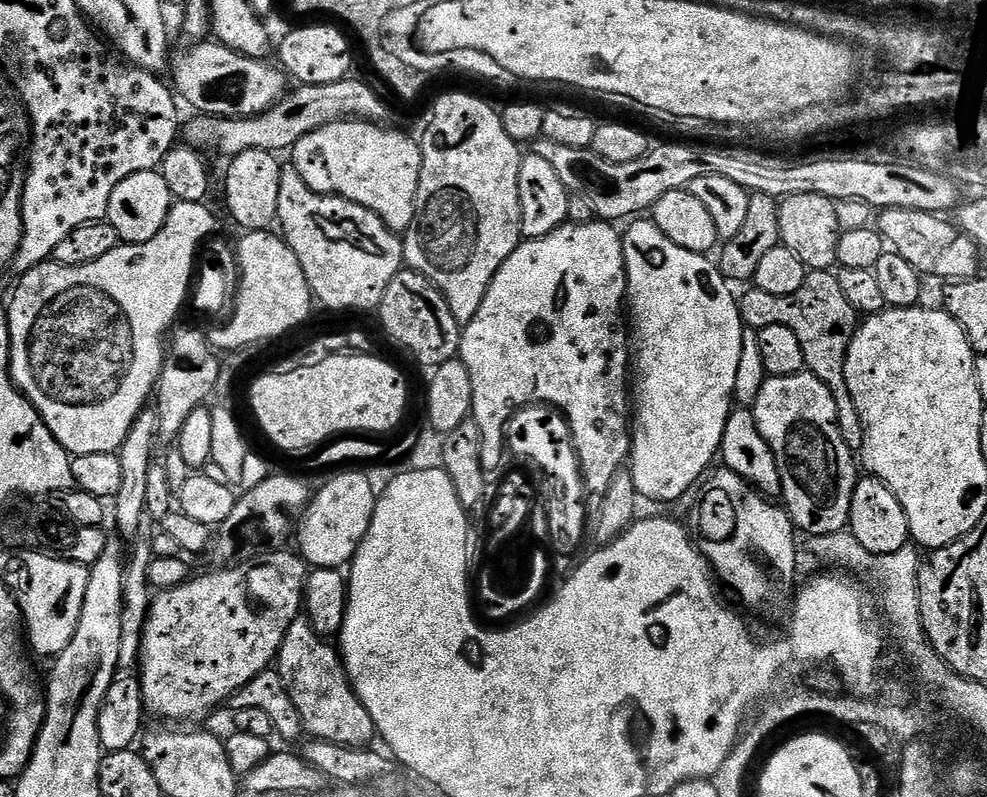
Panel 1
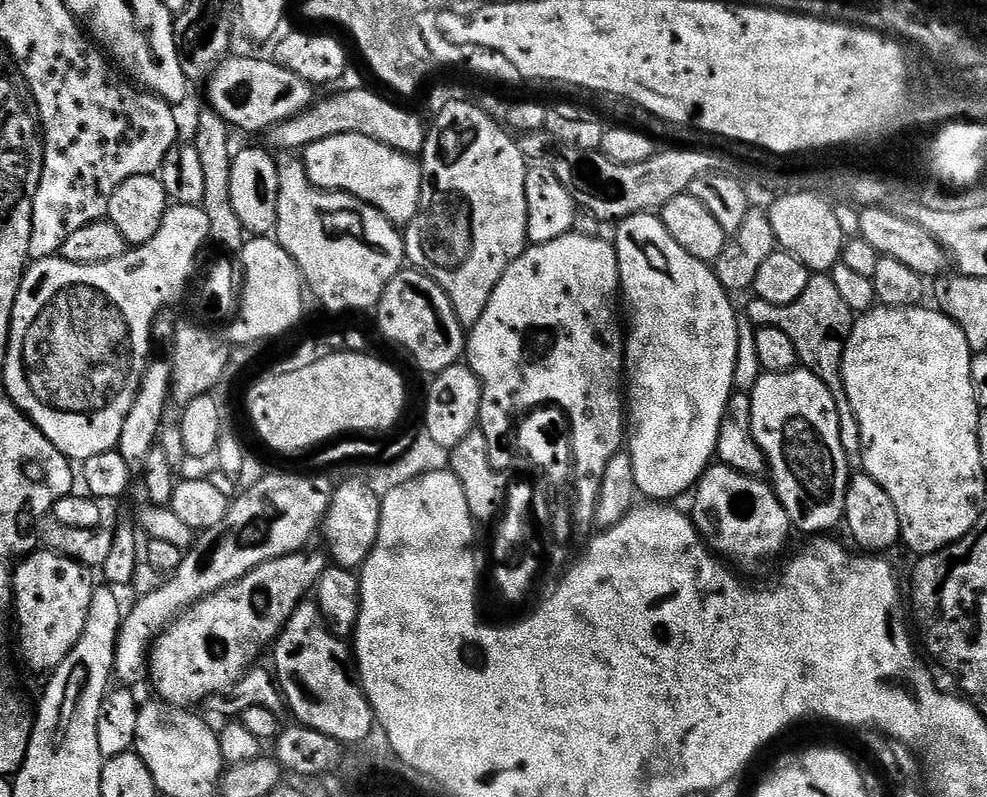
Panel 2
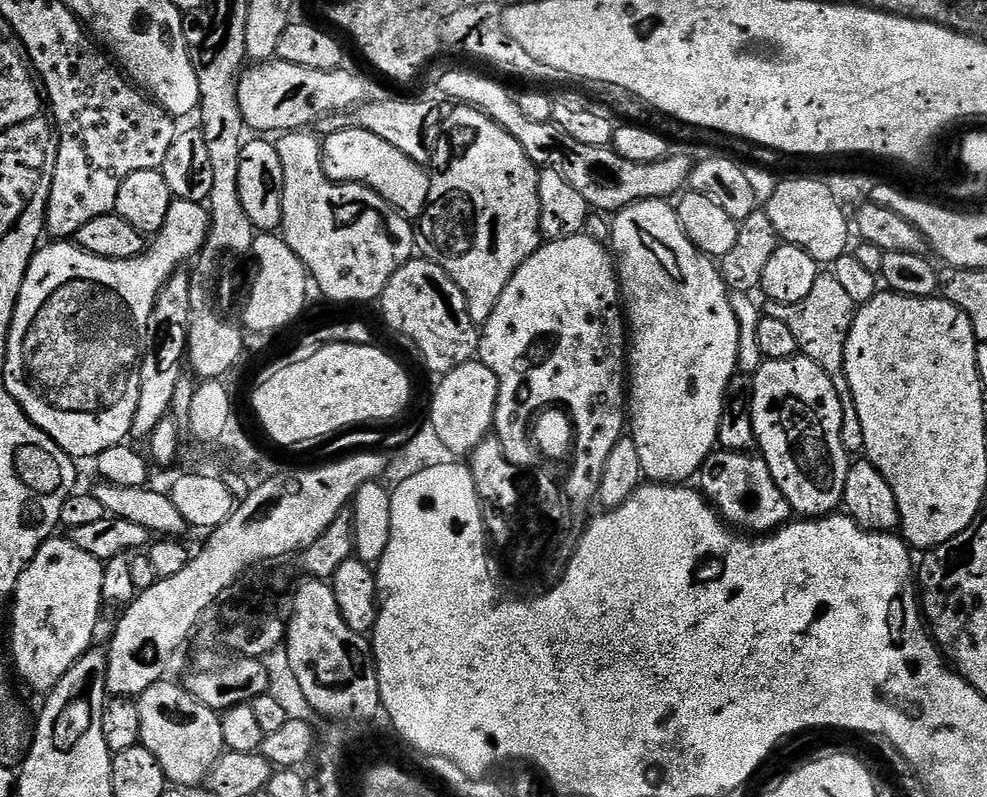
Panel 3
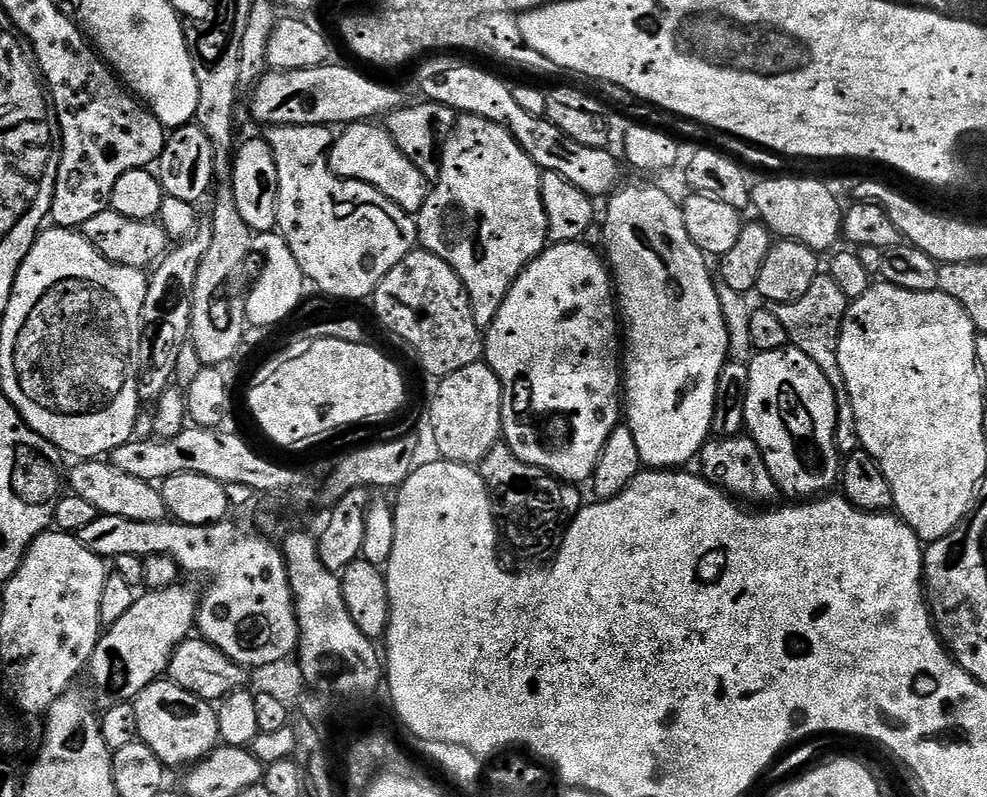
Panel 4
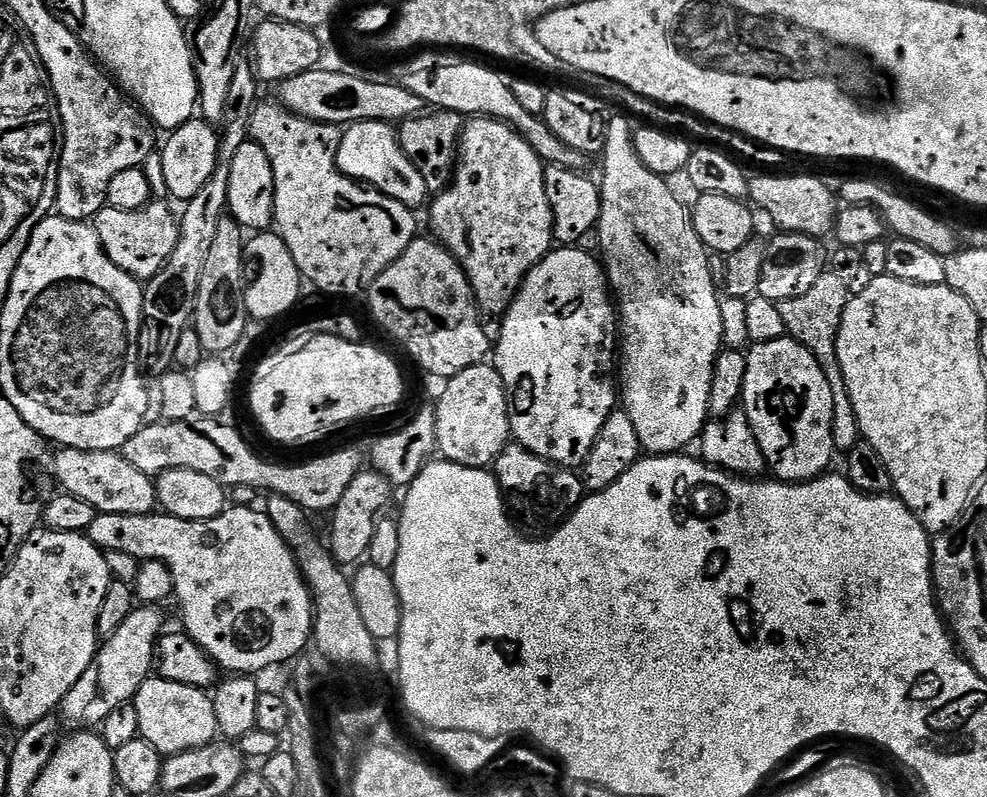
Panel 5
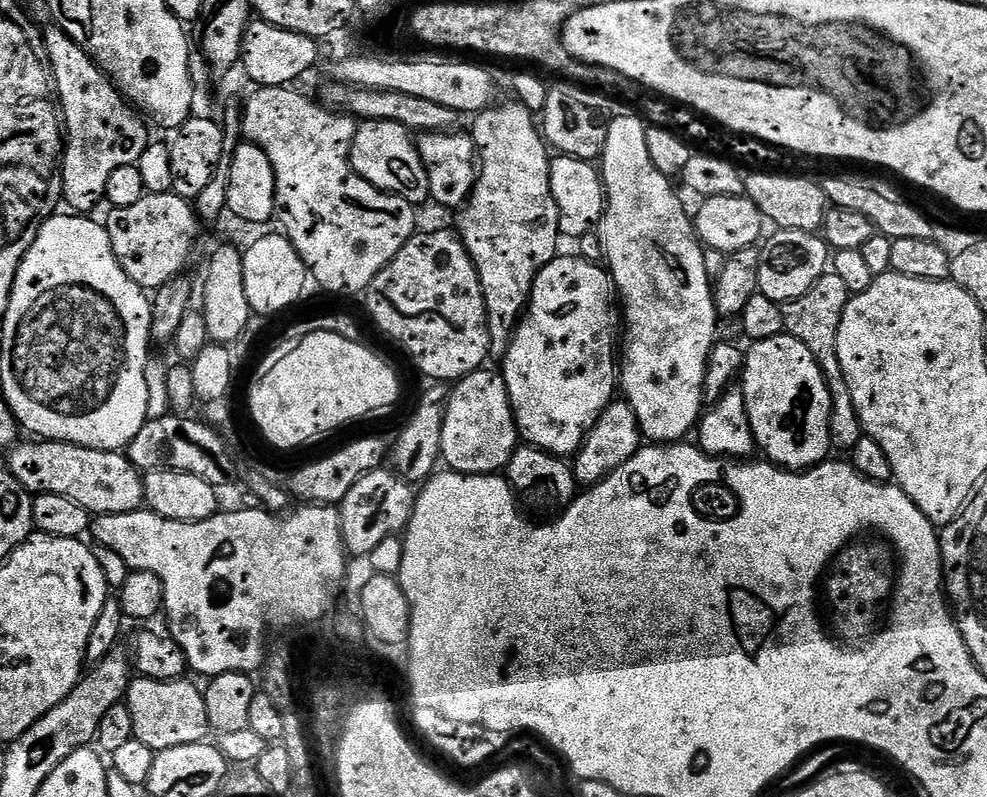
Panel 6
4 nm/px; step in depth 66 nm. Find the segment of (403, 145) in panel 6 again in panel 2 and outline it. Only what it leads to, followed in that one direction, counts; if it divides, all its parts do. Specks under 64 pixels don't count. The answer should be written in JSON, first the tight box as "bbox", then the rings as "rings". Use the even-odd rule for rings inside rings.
{"bbox":[302,134,424,226],"rings":[[[338,134],[334,138],[322,138],[322,142],[314,142],[310,147],[303,149],[302,159],[308,180],[317,188],[348,192],[359,200],[374,205],[397,226],[407,226],[414,218],[414,214],[418,214],[424,169],[419,159],[407,156],[405,152],[394,150],[362,134]]]}

